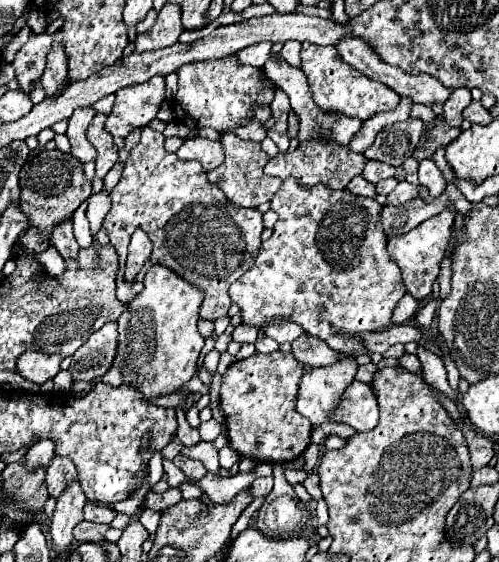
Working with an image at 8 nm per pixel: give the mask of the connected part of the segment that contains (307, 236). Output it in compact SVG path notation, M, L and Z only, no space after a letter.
M287 179L271 199L271 209L279 215L273 235L261 243L259 257L251 271L229 287L229 297L239 305L243 323L261 329L273 319L287 319L301 325L305 333L323 339L331 349L343 355L357 357L365 353L361 333L391 327L393 309L407 293L401 269L387 253L387 237L379 219L383 207L371 197L333 191L323 185L303 189L293 179Z

